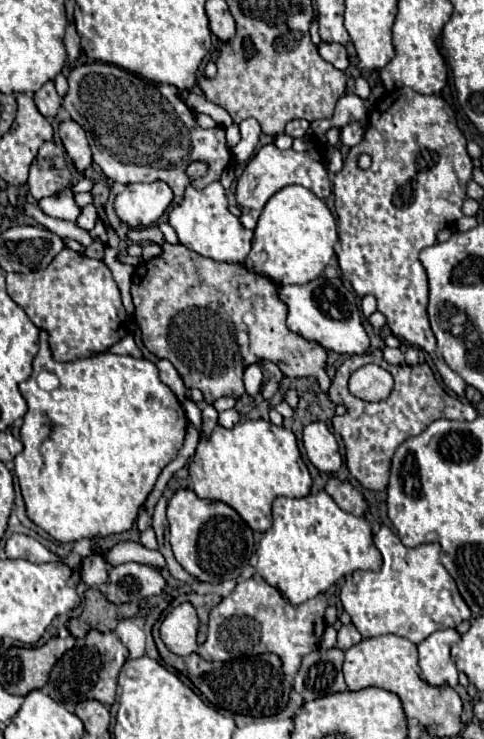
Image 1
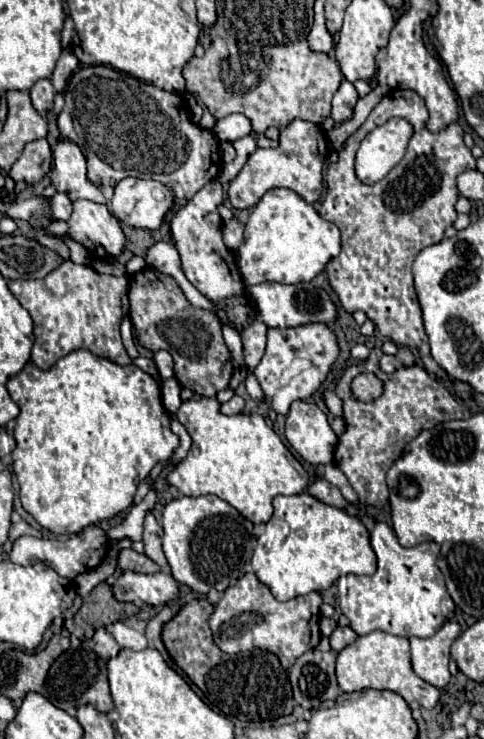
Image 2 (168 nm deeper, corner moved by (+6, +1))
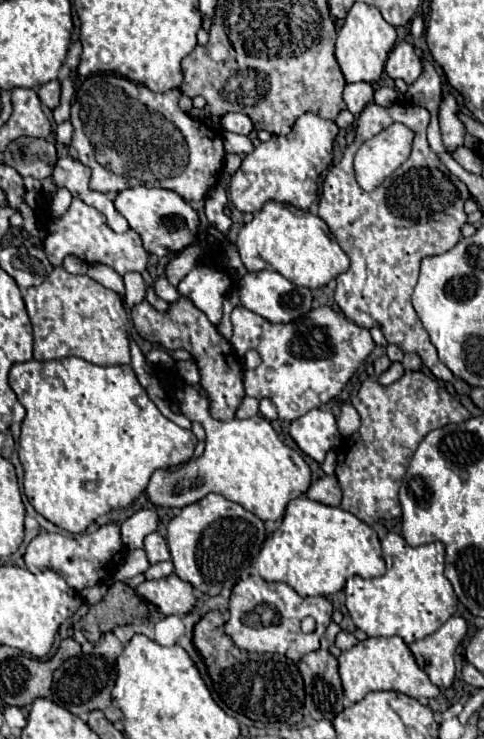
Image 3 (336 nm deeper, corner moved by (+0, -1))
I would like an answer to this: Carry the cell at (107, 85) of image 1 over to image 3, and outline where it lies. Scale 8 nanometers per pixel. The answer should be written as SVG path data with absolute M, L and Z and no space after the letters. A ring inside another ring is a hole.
M93 74L83 80L71 106L71 124L75 128L71 146L77 150L79 162L91 168L91 190L97 192L121 192L135 186L155 186L175 190L187 202L203 200L223 168L225 148L223 138L203 122L193 120L179 108L181 92L167 90L161 94L151 92L143 84L135 84L115 74Z

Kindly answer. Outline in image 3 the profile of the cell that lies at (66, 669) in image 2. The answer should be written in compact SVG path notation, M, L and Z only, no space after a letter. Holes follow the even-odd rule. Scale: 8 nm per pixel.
M113 632L103 634L103 638L93 646L95 656L91 654L81 654L75 658L69 658L53 676L53 686L51 686L51 700L59 706L63 706L65 710L69 710L71 714L89 714L91 710L101 710L105 714L105 718L109 722L117 722L123 718L121 710L117 706L113 706L111 702L111 690L115 686L115 660L119 658L119 654L123 652L123 644L115 638Z

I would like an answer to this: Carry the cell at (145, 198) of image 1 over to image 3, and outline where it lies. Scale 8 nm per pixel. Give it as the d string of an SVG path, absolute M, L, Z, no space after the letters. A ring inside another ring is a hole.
M127 188L117 194L115 210L127 218L131 230L135 230L141 240L143 248L159 258L173 258L183 250L183 246L191 246L199 232L199 214L175 192L163 188Z

